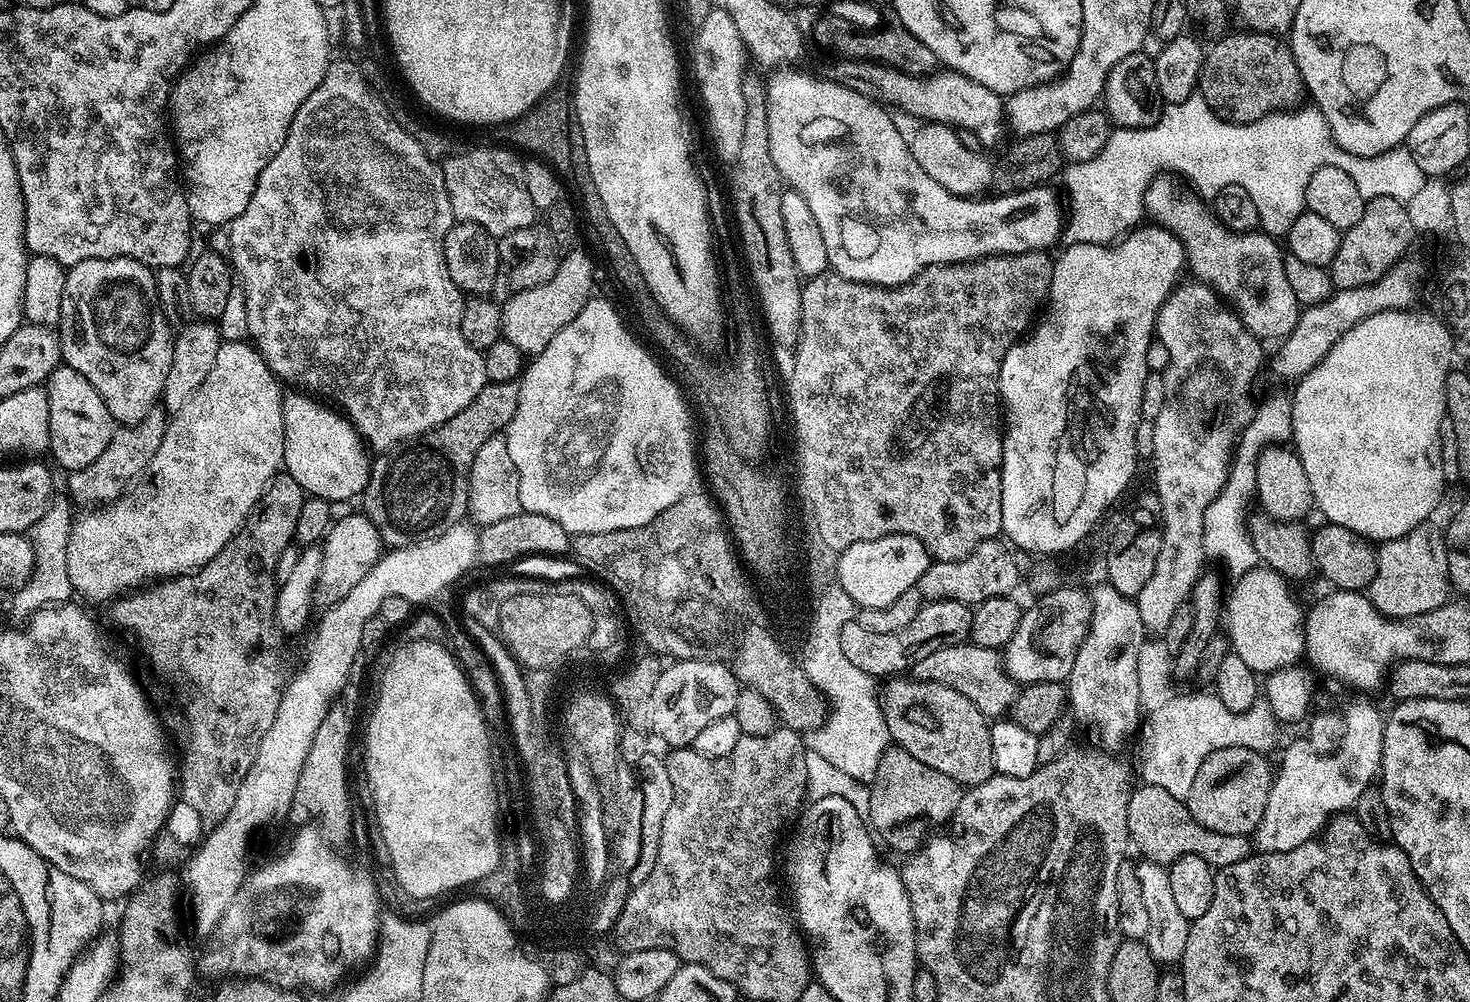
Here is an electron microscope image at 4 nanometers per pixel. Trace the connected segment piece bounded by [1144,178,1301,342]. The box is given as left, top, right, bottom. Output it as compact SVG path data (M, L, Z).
M1162 178L1153 181L1144 195L1145 211L1161 227L1169 229L1183 242L1190 272L1232 308L1259 340L1281 340L1292 332L1301 309L1286 279L1284 252L1277 239L1266 232L1232 232L1216 219L1197 195L1178 198L1175 188Z

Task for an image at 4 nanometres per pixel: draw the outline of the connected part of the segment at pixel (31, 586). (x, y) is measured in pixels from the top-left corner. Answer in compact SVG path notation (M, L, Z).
M53 495L50 506L42 518L30 529L32 547L36 549L36 566L32 576L22 587L11 593L12 616L21 622L27 621L40 608L63 604L73 599L70 570L66 564L66 548L70 546L70 534L74 523L74 505L67 495Z

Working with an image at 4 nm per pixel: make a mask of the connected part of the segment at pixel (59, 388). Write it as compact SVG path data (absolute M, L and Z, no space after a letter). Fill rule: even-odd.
M61 363L48 375L46 387L50 402L50 456L64 467L65 473L81 472L110 446L110 438L118 427L116 419L106 410L102 394L66 363Z

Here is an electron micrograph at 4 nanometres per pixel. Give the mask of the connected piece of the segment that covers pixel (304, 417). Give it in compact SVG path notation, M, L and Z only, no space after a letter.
M306 394L284 396L283 471L288 472L308 496L333 502L352 500L355 496L357 499L368 484L369 453L351 421L327 403L319 402L324 403Z

